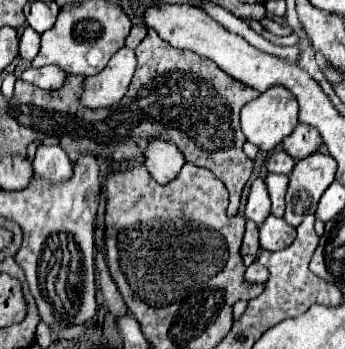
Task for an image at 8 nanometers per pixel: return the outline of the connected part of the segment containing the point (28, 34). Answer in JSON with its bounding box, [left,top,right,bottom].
[20,28,40,60]

